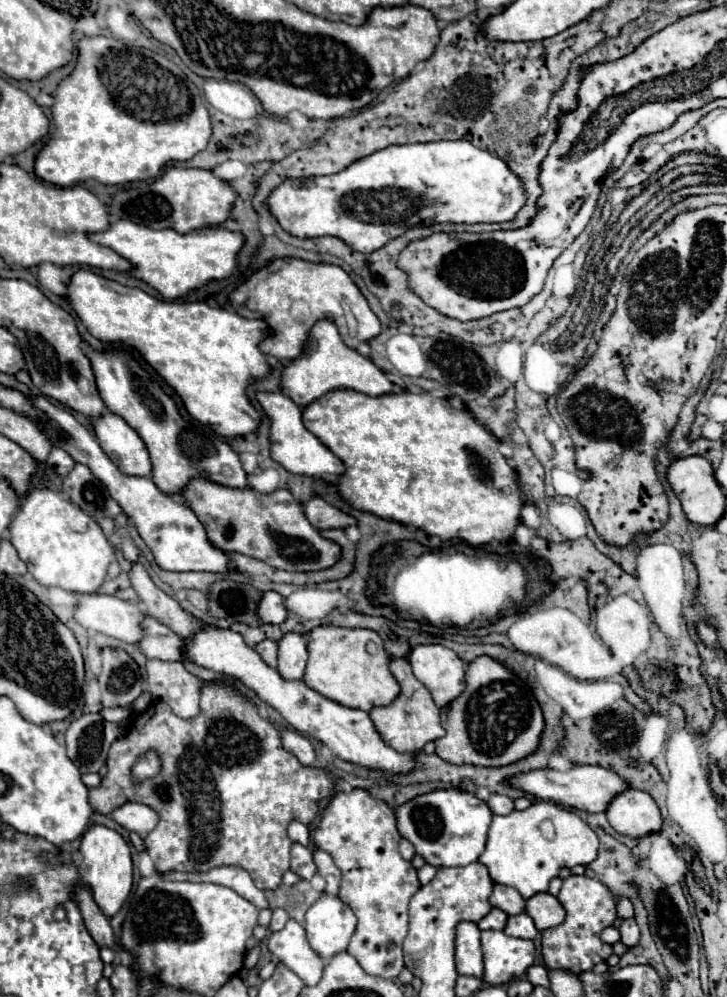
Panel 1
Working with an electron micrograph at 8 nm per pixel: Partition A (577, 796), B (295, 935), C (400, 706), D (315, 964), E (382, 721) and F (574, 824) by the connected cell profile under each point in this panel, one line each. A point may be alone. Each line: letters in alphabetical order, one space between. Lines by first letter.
A
B D
C E
F

